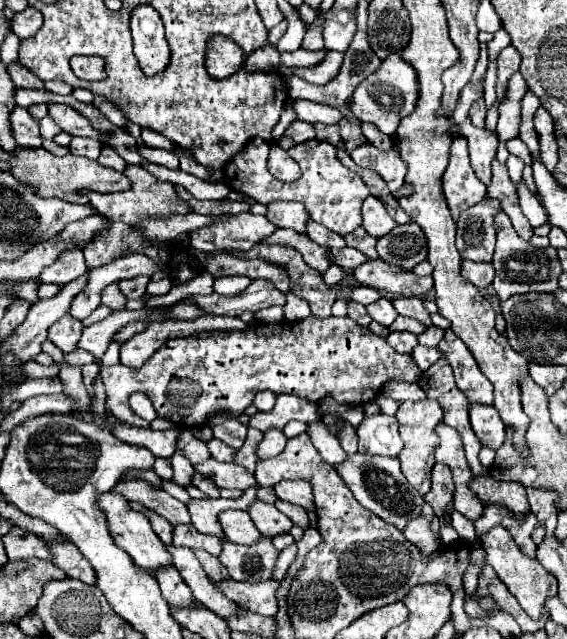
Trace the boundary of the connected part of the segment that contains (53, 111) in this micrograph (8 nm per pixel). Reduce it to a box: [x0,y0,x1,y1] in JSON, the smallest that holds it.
[48,104,106,140]

